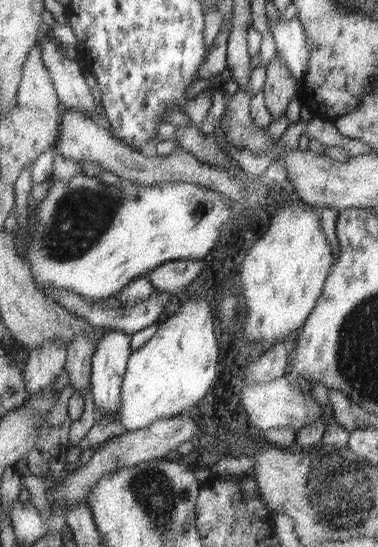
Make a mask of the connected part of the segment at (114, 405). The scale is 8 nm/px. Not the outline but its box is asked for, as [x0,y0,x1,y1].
[91,328,132,421]

